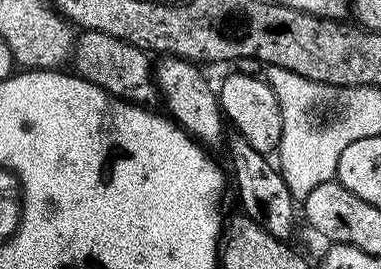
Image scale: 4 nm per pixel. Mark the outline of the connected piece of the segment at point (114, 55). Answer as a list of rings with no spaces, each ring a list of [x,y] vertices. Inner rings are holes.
[[[86,29],[79,35],[74,41],[71,59],[78,75],[104,89],[108,95],[130,103],[153,106],[156,100],[158,102],[159,91],[153,77],[153,62],[151,64],[150,55],[144,49],[125,43],[103,31]]]

